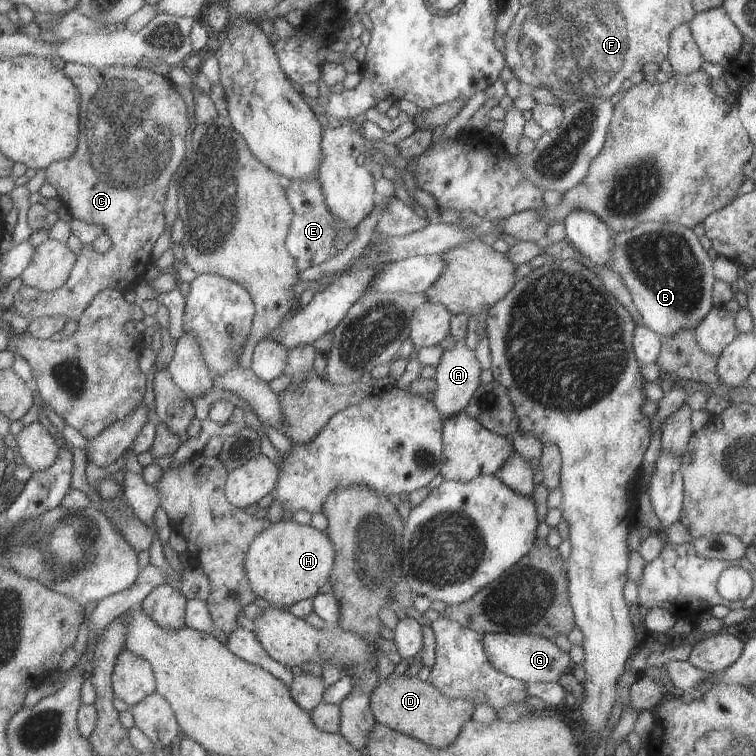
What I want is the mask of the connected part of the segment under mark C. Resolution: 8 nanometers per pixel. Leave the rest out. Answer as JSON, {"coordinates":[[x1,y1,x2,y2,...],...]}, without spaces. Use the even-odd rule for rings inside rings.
{"coordinates":[[67,63,63,69,63,74,72,80,72,83,76,86,79,93,79,144,75,154,70,159,63,159,62,161,52,162,46,169,46,181,52,184,58,191,58,197,62,201,63,205,67,208,69,214,74,219,87,222,88,224,98,224,105,228,105,232,112,240,112,247,105,254,95,253,90,245,84,245,84,248,80,255,77,256,77,260,71,272,67,282,61,288,54,291,40,291,38,288,23,285,18,292,14,294,14,304,10,307,8,314,16,313,24,317,28,323,32,323,37,319,47,317,65,317,68,320,77,321,81,318,84,310,91,304,91,301,105,289,113,289,122,292,128,292,135,288,137,284,143,281,151,268,154,260,152,255,152,249,156,244,156,241,160,238,160,235,164,233,166,228,166,220,164,216,164,205,166,202,166,192,169,187,169,182,173,176,178,172,181,163,185,160,188,148,188,136,192,128,191,118,188,117,188,110,182,94,179,94,175,90,175,85,168,80,167,77,152,72,151,69,146,67,126,67,115,65,114,67,97,68,94,66,82,65,79,63]]}

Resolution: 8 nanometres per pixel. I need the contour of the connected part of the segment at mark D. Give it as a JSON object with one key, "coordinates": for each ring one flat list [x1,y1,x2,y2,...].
{"coordinates":[[404,674,400,677,390,676,382,681,370,694,370,706,378,723,386,724,392,730,412,736,434,748,446,748,454,744,462,726,472,719,476,710,470,700,448,698,418,676,410,678]]}

